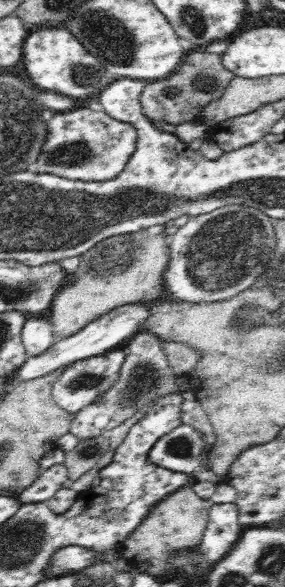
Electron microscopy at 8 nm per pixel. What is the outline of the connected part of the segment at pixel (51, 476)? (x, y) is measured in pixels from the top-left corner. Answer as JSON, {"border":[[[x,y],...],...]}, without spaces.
{"border":[[[54,465],[42,470],[26,489],[20,493],[18,499],[24,503],[36,503],[46,501],[69,481],[65,465]]]}

